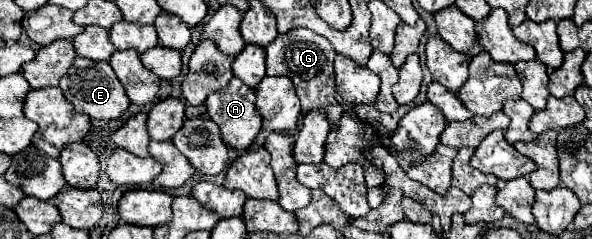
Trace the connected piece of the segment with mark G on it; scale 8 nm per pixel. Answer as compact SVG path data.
M298 27L290 33L278 35L268 47L266 47L266 73L268 75L284 75L294 81L296 95L302 103L302 111L308 113L316 107L324 107L328 113L330 127L336 127L336 121L340 119L344 107L336 101L336 87L334 87L334 57L336 51L332 49L330 41L326 37L316 35L310 29Z

